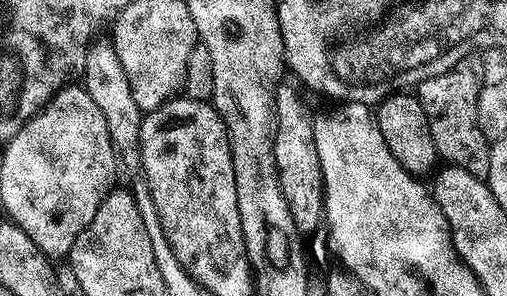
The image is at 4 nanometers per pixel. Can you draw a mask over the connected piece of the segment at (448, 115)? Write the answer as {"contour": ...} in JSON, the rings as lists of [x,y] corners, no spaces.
{"contour":[[[471,55],[460,59],[460,63],[456,63],[448,71],[419,81],[416,86],[416,96],[424,107],[432,143],[436,143],[439,158],[446,165],[455,165],[468,171],[468,175],[481,178],[485,178],[488,171],[491,146],[491,142],[487,141],[486,136],[480,131],[476,115],[476,103],[480,99],[480,91],[484,84],[483,75],[481,56]]]}

